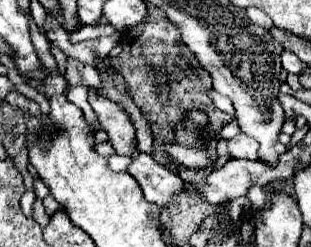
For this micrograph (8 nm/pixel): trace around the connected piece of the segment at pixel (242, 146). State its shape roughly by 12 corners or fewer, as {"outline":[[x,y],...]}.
{"outline":[[247,134],[227,140],[233,158],[257,160],[259,144]]}

